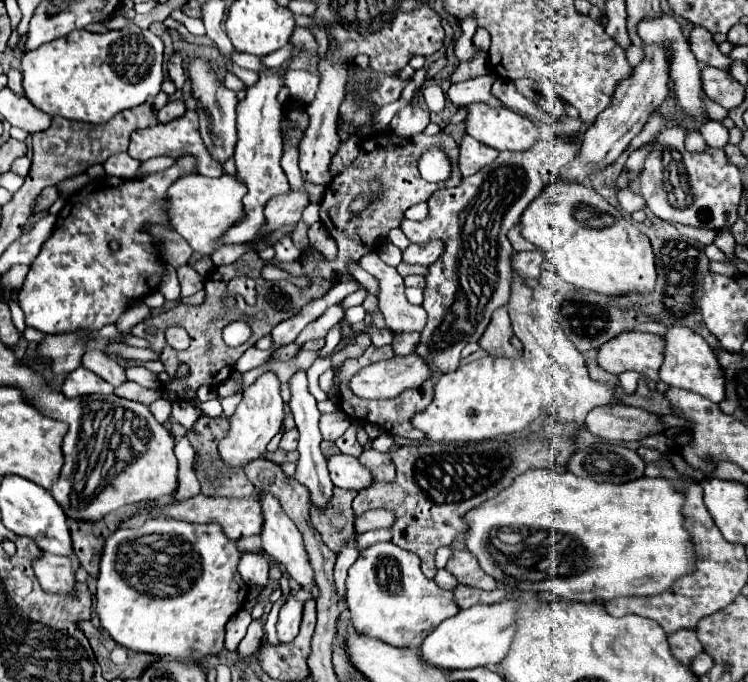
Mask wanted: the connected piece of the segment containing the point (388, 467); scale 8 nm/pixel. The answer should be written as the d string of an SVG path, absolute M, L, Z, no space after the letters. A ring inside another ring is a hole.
M365 449L359 457L371 473L375 473L375 481L393 481L395 479L395 465L387 453L379 453L375 449Z

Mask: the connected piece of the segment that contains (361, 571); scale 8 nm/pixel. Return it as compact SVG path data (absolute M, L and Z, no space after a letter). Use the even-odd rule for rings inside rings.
M375 543L361 551L359 559L349 569L345 599L351 611L351 625L359 633L379 637L397 647L415 649L421 647L423 639L441 621L459 611L453 591L439 589L435 581L423 575L419 557L399 549L395 543Z

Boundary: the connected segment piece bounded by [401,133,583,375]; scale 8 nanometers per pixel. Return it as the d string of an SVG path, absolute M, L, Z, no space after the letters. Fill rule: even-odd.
M583 133L567 137L551 135L551 139L539 141L533 149L529 149L529 153L503 151L479 173L463 177L459 187L435 191L429 199L429 217L425 221L403 221L401 231L411 243L427 243L429 239L445 241L443 257L429 267L423 301L429 319L415 349L435 375L455 371L461 361L461 349L471 341L479 341L491 321L491 315L499 307L507 305L511 283L511 245L507 241L507 231L515 225L515 221L519 221L527 205L553 183L559 167L575 159L581 139ZM463 263L465 299L461 287Z

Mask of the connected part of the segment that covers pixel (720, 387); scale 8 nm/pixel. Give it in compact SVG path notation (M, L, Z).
M667 327L667 329L669 331L665 335L667 339L665 361L663 361L663 369L659 371L661 381L667 383L669 387L693 391L709 401L721 403L725 399L725 377L715 357L715 351L707 345L707 341L701 335L691 333L691 329L683 329L683 327Z

